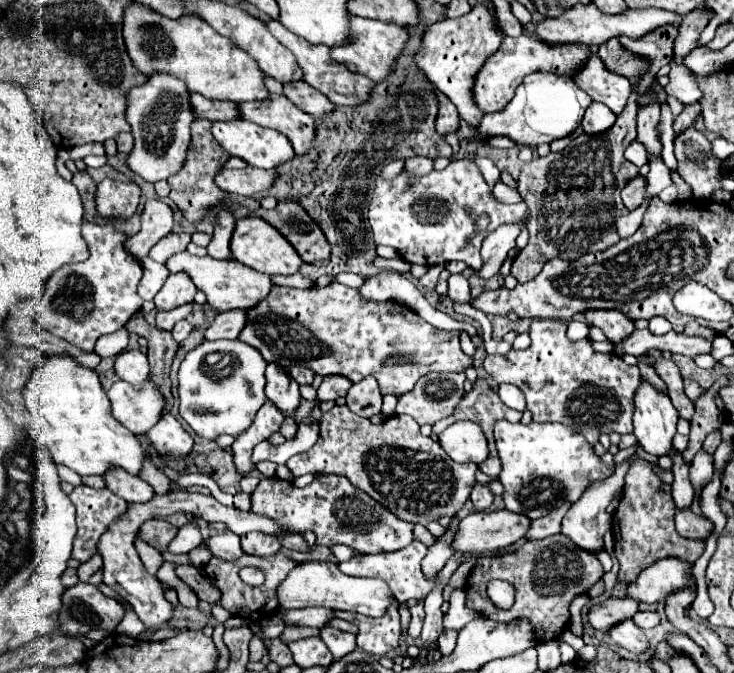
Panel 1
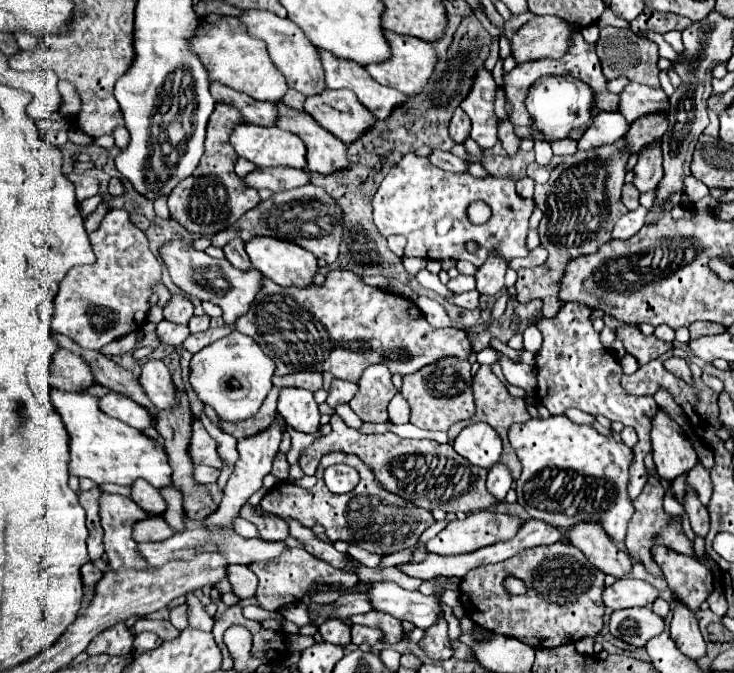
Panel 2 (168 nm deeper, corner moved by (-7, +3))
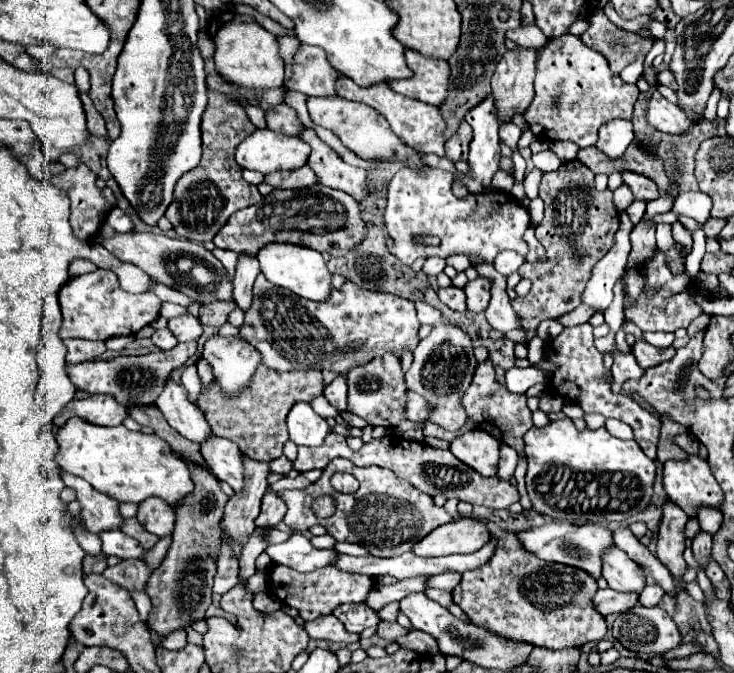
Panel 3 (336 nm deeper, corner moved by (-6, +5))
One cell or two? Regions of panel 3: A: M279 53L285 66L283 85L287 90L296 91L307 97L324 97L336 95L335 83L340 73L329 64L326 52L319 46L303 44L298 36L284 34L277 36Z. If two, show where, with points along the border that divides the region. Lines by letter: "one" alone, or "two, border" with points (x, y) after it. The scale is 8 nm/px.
A: one

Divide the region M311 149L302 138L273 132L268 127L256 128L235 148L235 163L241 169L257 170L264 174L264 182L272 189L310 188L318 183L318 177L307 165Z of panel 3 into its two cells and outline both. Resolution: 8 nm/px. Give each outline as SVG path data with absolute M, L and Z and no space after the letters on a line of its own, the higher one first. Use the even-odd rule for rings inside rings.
M256 128L235 148L235 163L241 169L262 174L292 171L307 165L311 149L302 138Z
M308 165L292 171L275 171L264 175L264 182L272 189L310 188L318 183L318 177Z

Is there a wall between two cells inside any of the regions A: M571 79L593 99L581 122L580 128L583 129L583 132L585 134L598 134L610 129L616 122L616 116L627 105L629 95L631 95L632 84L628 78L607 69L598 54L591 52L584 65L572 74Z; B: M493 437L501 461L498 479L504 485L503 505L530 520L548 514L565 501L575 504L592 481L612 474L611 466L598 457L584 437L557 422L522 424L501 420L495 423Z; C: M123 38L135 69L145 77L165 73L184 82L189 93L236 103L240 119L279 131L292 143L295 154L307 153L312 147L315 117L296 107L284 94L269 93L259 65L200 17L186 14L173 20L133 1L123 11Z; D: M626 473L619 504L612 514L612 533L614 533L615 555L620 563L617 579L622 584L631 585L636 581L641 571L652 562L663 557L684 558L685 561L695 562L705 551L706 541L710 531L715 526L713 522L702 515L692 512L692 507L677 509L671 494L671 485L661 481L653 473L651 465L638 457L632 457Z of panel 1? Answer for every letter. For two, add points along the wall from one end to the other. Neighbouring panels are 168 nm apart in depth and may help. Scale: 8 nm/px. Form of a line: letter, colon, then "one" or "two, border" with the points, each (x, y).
A: two, border (593, 100), (605, 104), (616, 115)
B: one
C: two, border (269, 93), (264, 99), (239, 101), (236, 103)
D: two, border (677, 509), (674, 512), (675, 529), (683, 536), (704, 539)

